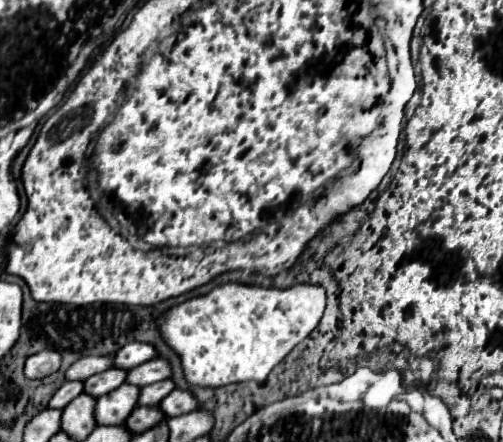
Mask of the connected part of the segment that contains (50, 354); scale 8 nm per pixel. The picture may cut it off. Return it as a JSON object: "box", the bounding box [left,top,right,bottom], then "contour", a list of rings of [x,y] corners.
{"box":[24,349,62,379],"contour":[[[44,349],[36,355],[30,355],[26,359],[26,367],[24,367],[24,373],[28,379],[44,379],[46,375],[52,375],[60,369],[60,363],[62,363],[62,357],[58,351],[54,349]]]}

